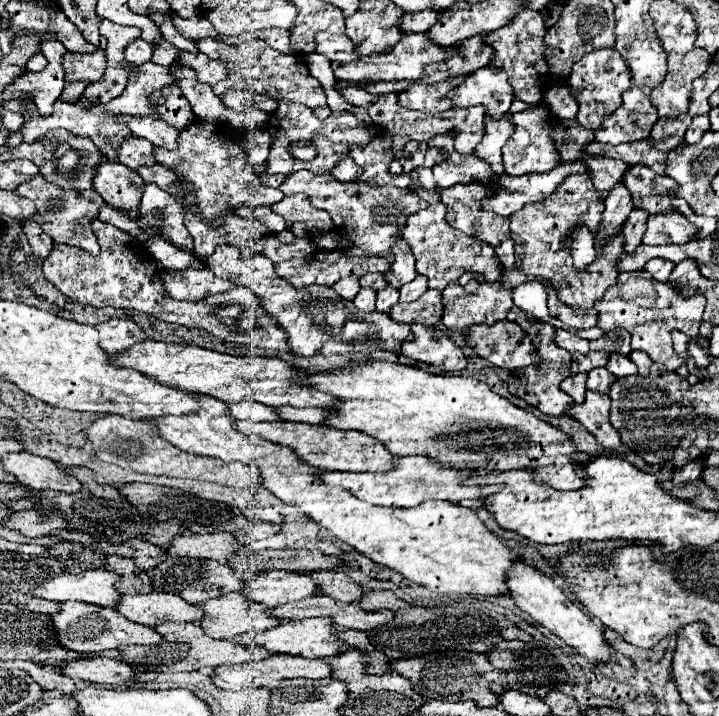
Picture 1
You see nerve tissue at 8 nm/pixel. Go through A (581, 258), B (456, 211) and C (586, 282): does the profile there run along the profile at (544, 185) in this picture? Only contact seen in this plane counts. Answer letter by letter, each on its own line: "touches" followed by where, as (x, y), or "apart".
A: apart
B: touches (491, 210)
C: touches (550, 193)

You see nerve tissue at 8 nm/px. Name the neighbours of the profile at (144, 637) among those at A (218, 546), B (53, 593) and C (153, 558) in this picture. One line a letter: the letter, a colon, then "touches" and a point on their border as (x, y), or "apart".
A: apart
B: touches (89, 603)
C: apart

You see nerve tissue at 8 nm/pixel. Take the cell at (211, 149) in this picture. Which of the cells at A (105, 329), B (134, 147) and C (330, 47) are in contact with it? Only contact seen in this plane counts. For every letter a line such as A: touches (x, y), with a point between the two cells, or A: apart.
A: apart
B: touches (153, 155)
C: apart

